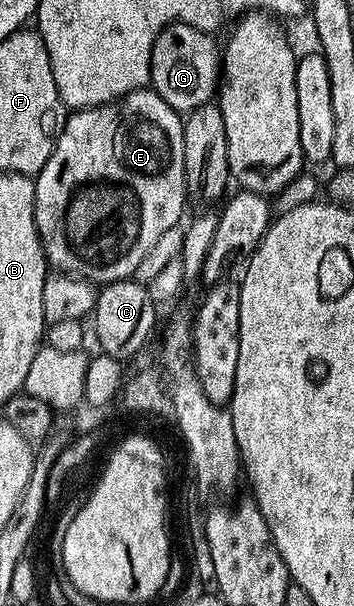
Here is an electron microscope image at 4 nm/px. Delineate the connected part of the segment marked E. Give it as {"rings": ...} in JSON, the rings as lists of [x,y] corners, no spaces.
{"rings":[[[151,88],[134,90],[132,94],[124,94],[123,97],[115,99],[113,102],[107,102],[103,106],[91,106],[87,110],[76,110],[68,117],[67,123],[64,124],[63,131],[59,134],[57,144],[53,148],[53,152],[49,156],[45,168],[41,168],[41,172],[34,175],[33,181],[35,183],[35,223],[37,224],[37,232],[39,233],[39,242],[43,246],[43,254],[47,257],[48,267],[77,278],[86,278],[87,281],[92,284],[106,284],[130,279],[132,275],[134,275],[131,273],[146,260],[147,253],[178,224],[179,217],[183,214],[183,201],[188,201],[189,198],[187,193],[187,181],[185,180],[185,160],[183,159],[183,118],[181,117],[180,111],[174,110],[169,104],[165,104],[165,100],[161,100],[161,96],[156,94],[154,89]]]}

